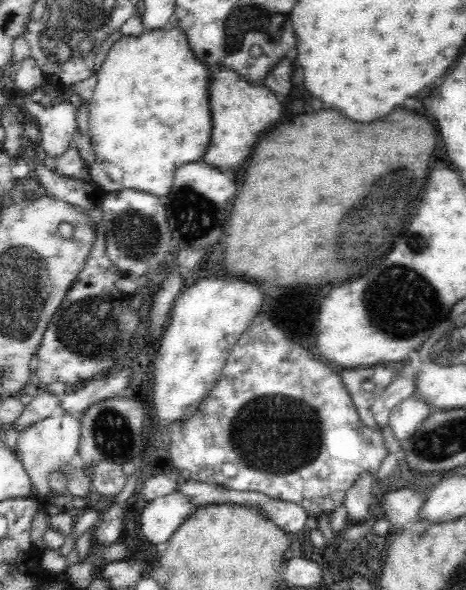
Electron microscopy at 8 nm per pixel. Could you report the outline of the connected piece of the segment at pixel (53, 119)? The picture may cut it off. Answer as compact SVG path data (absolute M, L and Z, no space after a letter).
M28 95L20 96L20 100L21 111L38 119L42 152L55 161L67 154L77 133L76 111L68 105L68 100L60 98L49 108L41 108Z

